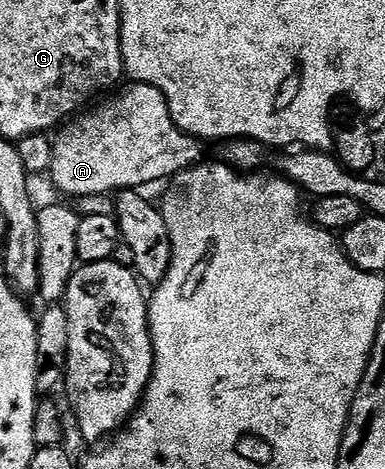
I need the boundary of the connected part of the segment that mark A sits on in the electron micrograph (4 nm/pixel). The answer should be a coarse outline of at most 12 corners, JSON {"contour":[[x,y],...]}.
{"contour":[[128,84],[53,139],[65,195],[114,194],[202,162],[167,97]]}

